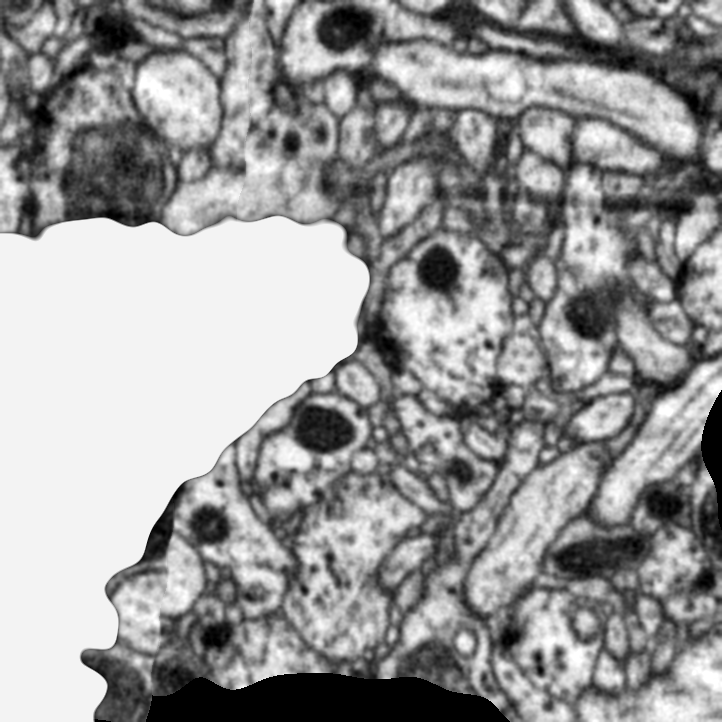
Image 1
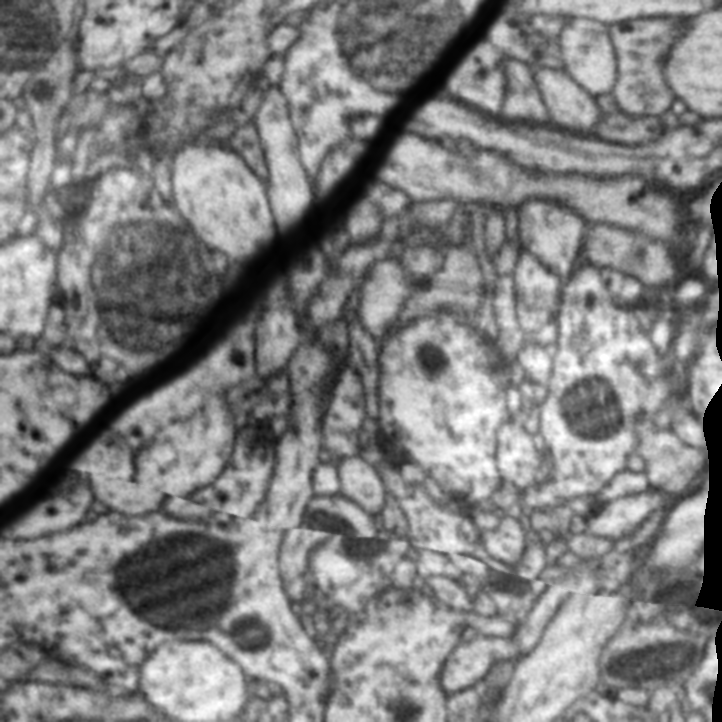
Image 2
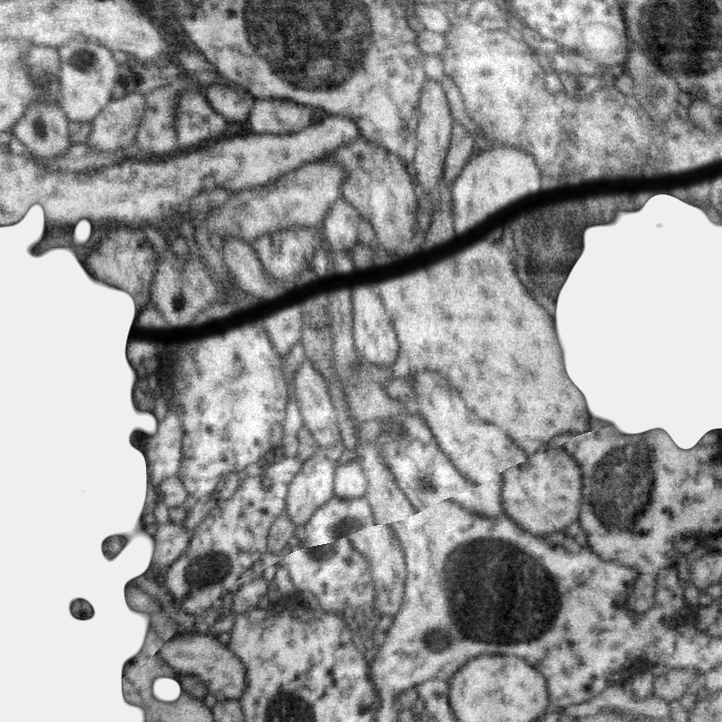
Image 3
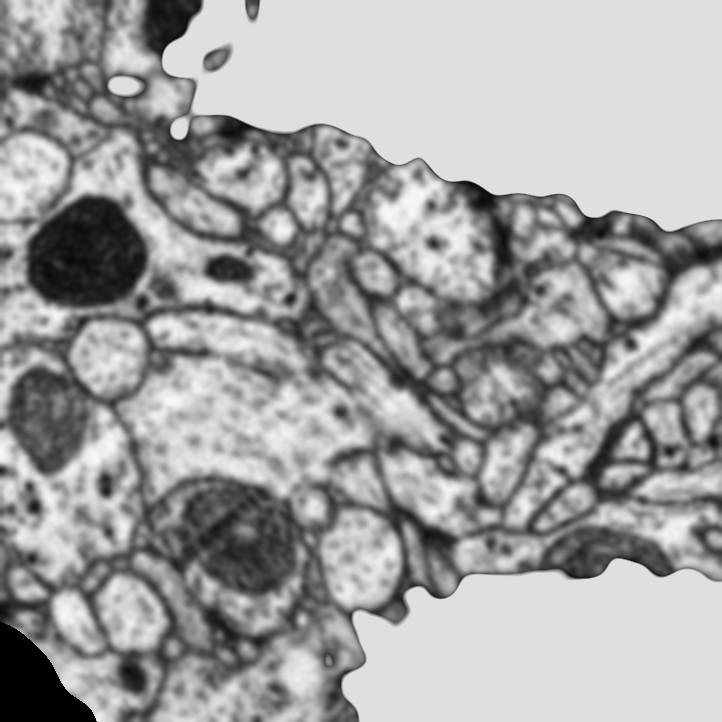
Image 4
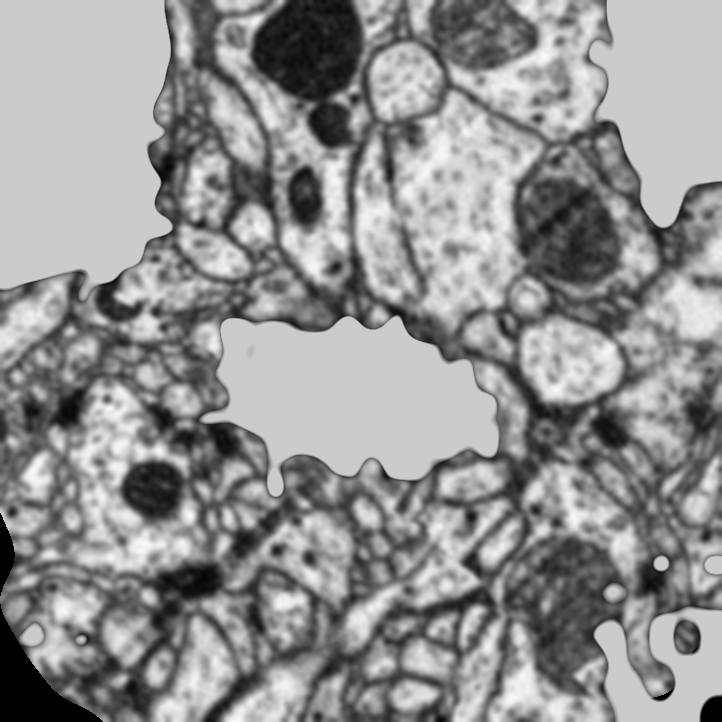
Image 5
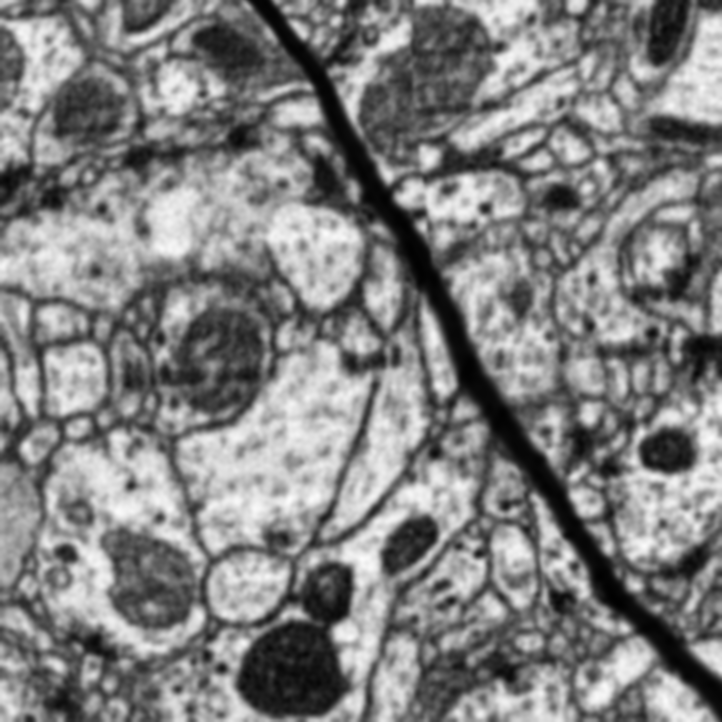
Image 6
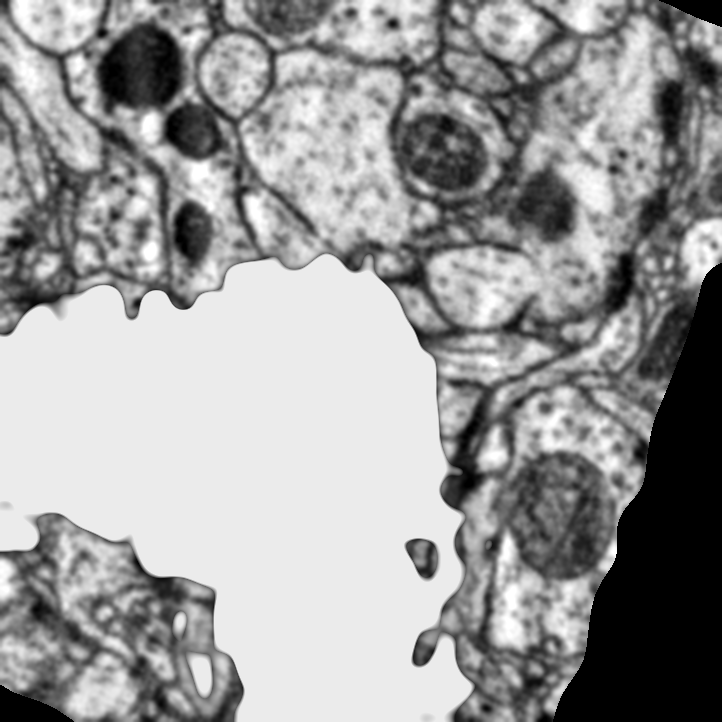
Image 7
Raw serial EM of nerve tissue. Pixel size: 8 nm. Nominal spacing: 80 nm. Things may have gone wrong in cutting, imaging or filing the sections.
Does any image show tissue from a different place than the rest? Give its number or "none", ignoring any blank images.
none

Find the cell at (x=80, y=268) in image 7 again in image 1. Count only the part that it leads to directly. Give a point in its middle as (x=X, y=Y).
(x=294, y=466)

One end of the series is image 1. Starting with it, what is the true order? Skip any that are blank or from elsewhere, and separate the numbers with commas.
1, 2, 3, 4, 5, 6, 7

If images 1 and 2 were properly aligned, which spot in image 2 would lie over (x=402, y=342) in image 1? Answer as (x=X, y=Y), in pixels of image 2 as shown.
(x=398, y=432)

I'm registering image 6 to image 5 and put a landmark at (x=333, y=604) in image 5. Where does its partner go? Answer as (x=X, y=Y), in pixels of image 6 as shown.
(x=609, y=240)

